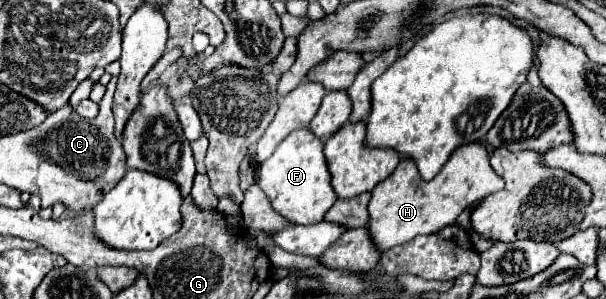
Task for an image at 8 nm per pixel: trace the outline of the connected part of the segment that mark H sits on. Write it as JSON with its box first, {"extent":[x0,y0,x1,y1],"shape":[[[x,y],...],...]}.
{"extent":[368,143,504,251],"shape":[[[466,143],[464,147],[458,147],[450,155],[442,171],[430,181],[420,179],[416,163],[402,157],[394,173],[388,179],[380,181],[372,191],[372,199],[368,203],[370,211],[368,229],[372,241],[380,251],[386,251],[396,245],[412,241],[416,235],[438,233],[440,229],[454,225],[458,215],[468,205],[484,199],[490,193],[500,191],[502,187],[504,179],[500,179],[500,175],[492,171],[488,163],[488,149],[484,143]]]}

